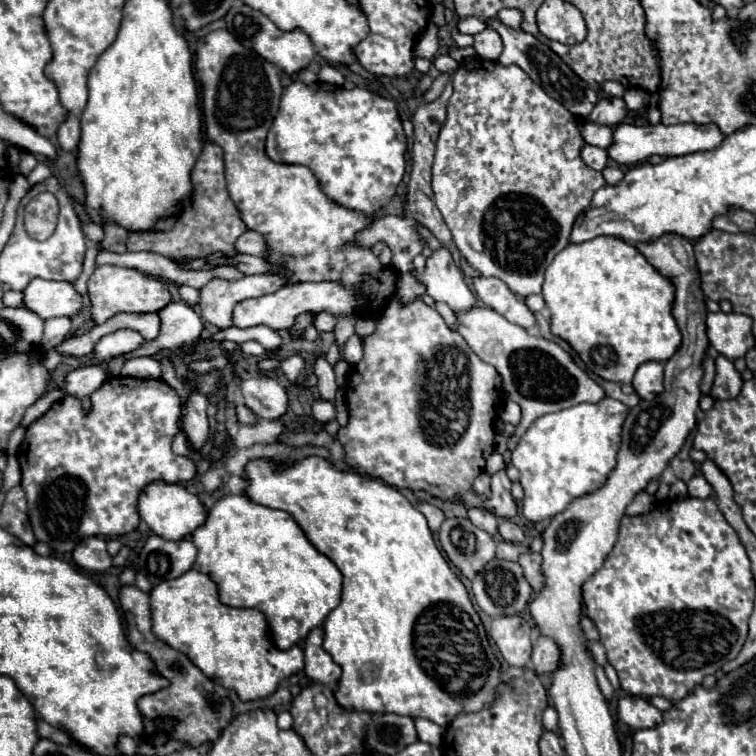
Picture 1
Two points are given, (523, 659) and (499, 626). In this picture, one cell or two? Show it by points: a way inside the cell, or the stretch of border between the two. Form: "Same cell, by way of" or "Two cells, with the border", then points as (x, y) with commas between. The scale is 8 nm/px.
Same cell, by way of (511, 640)

